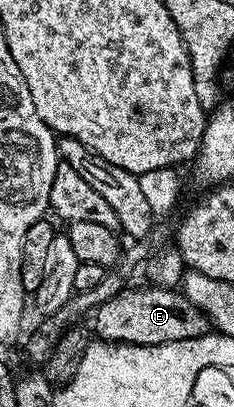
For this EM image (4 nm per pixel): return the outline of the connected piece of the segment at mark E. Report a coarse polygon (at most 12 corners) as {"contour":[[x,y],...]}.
{"contour":[[127,286],[93,313],[115,344],[156,346],[211,331],[185,291]]}

